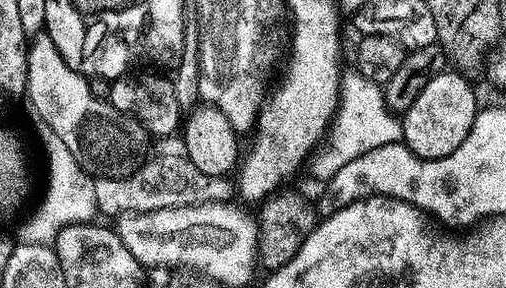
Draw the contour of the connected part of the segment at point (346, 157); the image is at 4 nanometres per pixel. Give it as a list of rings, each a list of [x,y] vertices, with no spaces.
[[[360,74],[352,75],[346,75],[342,81],[339,107],[331,125],[331,135],[327,140],[329,146],[317,160],[315,158],[312,161],[313,172],[321,182],[330,180],[338,170],[347,166],[347,162],[367,154],[369,150],[396,144],[402,139],[401,120],[385,105],[382,85],[371,82]]]

